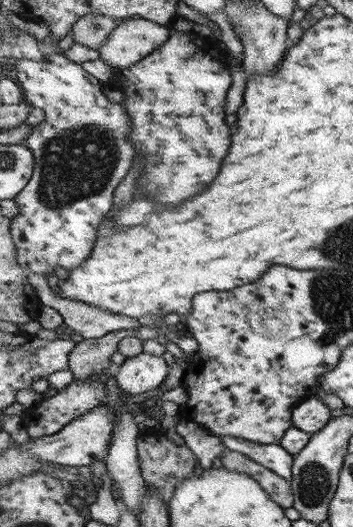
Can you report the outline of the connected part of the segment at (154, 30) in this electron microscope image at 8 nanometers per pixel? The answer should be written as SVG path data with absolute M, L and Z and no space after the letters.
M129 18L112 30L98 49L100 58L114 69L128 68L162 47L171 37L171 26L142 18Z

